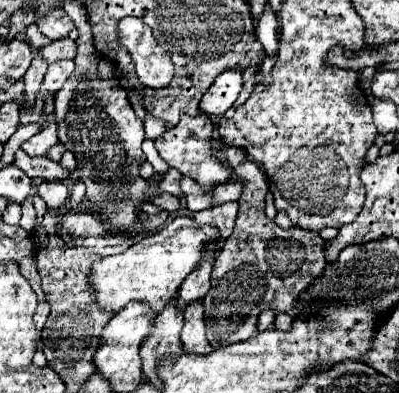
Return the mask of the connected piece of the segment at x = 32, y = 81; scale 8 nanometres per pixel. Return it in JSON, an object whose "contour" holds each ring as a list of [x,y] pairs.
{"contour":[[[33,50],[33,62],[29,66],[29,70],[23,76],[23,84],[25,84],[25,104],[33,104],[33,100],[37,100],[37,92],[43,84],[43,76],[47,72],[47,62],[39,58],[37,50]]]}

